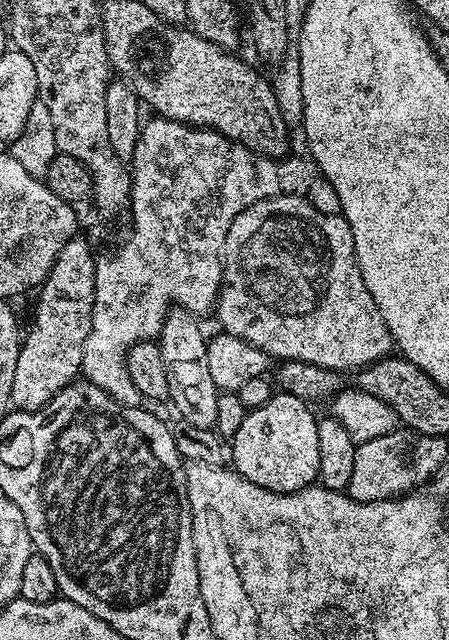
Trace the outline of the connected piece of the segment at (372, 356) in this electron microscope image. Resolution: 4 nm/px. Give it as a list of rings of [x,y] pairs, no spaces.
[[[286,193],[260,200],[232,220],[222,259],[224,281],[216,303],[219,327],[260,348],[271,359],[307,362],[339,372],[354,372],[379,362],[391,353],[390,333],[360,276],[350,225],[339,215],[316,212],[301,193]]]

